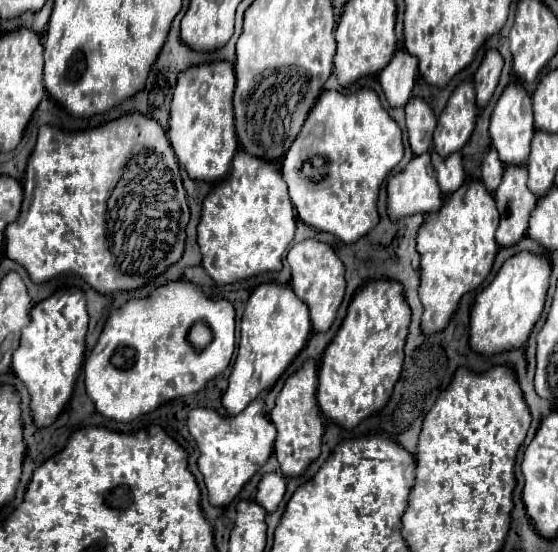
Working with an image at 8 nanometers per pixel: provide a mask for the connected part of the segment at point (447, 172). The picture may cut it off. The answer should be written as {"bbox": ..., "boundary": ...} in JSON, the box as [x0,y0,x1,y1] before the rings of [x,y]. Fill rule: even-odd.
{"bbox":[431,150,465,196],"boundary":[[[431,150],[431,158],[433,158],[435,172],[437,172],[439,188],[443,190],[443,194],[449,196],[455,190],[459,190],[459,186],[465,182],[465,168],[461,162],[461,154],[455,152],[449,158],[441,158],[439,154]]]}

